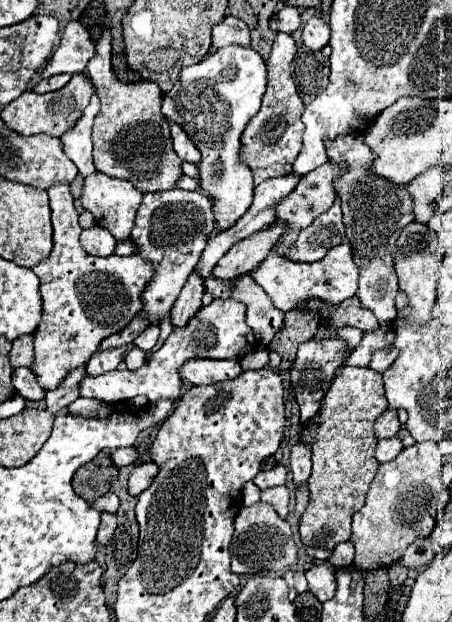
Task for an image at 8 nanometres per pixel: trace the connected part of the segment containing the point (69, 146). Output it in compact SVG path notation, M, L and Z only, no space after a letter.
M93 93L89 107L85 109L85 115L77 121L77 127L73 127L73 131L67 131L61 141L63 141L63 149L65 155L77 165L79 173L83 177L93 175L93 171L97 173L93 161L91 161L91 125L93 119L99 111L99 97Z

